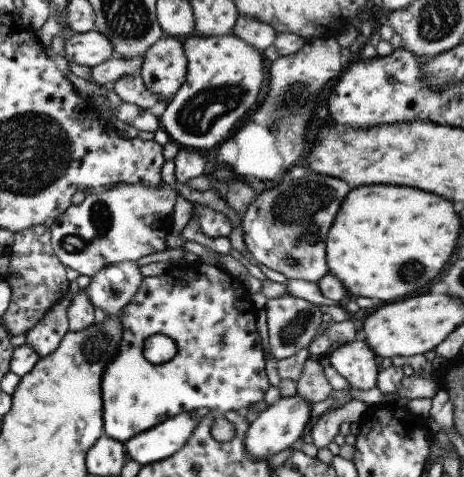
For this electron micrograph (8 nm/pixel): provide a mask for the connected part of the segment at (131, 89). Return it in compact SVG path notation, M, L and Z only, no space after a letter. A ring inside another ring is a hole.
M140 74L126 75L125 77L118 79L115 81L114 91L117 95L119 95L119 97L121 97L123 102L138 105L140 108L143 107L145 109L151 109L151 107L155 107L155 105L159 102L166 102L166 104L169 102L163 100L160 101L160 95L153 93L145 85L145 82L142 80Z

